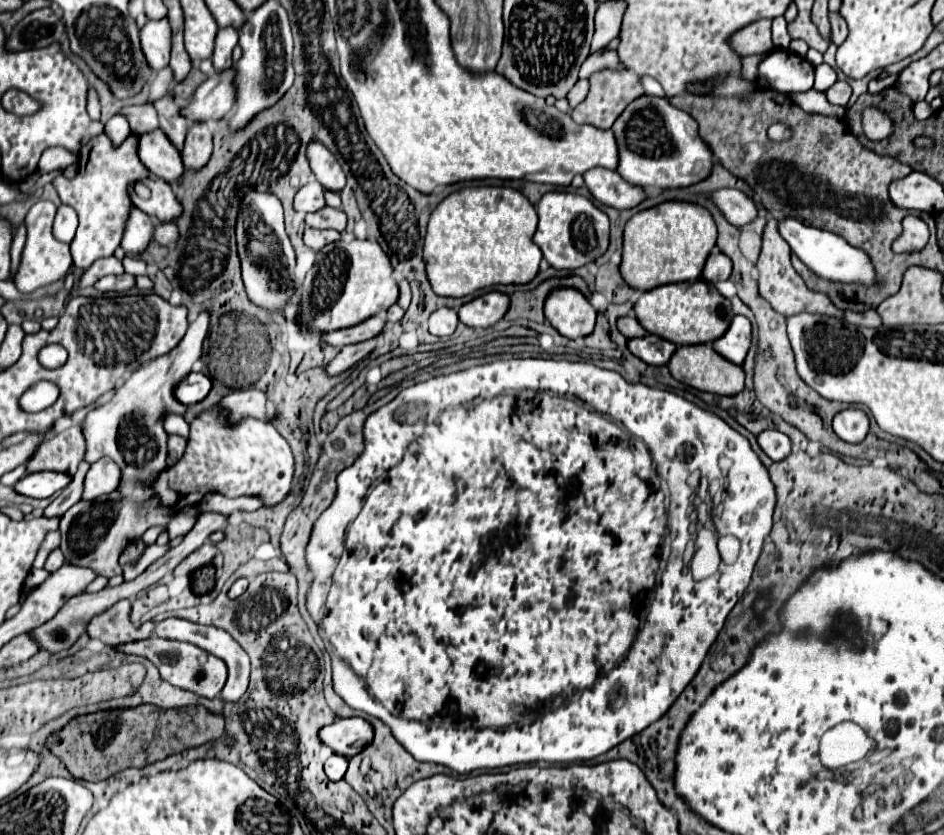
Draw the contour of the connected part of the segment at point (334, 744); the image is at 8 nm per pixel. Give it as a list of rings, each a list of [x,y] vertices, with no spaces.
[[[361,717],[337,719],[335,723],[319,731],[319,741],[347,759],[363,751],[371,743],[371,739],[373,727]]]

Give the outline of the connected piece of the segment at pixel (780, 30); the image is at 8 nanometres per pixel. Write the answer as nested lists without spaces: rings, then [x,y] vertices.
[[[775,17],[775,19],[772,20],[771,31],[775,47],[787,49],[791,37],[789,37],[789,33],[787,33],[787,21],[785,21],[785,17]]]

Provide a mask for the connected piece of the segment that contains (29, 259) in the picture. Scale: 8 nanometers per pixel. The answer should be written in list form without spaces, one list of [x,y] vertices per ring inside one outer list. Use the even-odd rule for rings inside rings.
[[[37,201],[29,209],[29,213],[25,217],[27,243],[25,243],[25,249],[23,249],[23,255],[21,255],[19,271],[15,275],[15,287],[21,293],[33,293],[35,289],[45,287],[45,285],[61,279],[67,273],[67,269],[71,267],[71,263],[73,263],[71,253],[69,253],[69,245],[57,241],[53,237],[53,233],[51,233],[51,225],[53,225],[55,213],[57,213],[57,207],[51,201]]]

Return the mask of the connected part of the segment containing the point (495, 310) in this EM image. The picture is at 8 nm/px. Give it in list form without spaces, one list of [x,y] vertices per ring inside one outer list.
[[[489,291],[461,305],[459,319],[469,327],[491,327],[507,313],[509,303],[509,295],[501,291]]]

